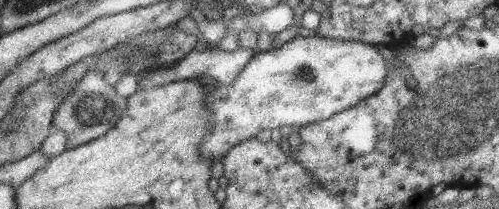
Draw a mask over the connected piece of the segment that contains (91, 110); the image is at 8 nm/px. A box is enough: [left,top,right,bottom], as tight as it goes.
[52,70,127,149]

